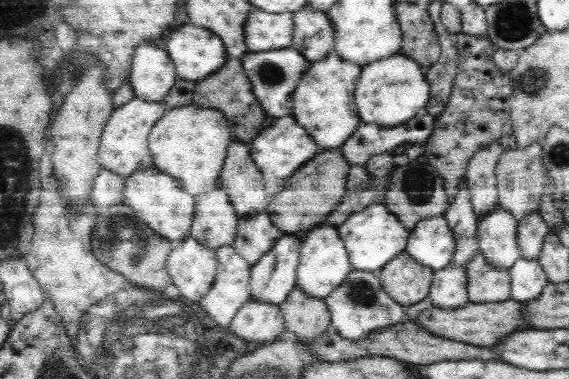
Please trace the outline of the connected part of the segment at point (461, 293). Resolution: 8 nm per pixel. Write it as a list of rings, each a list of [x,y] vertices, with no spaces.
[[[449,264],[440,270],[434,270],[434,280],[429,297],[433,307],[440,309],[459,309],[467,305],[467,274],[463,266]]]

